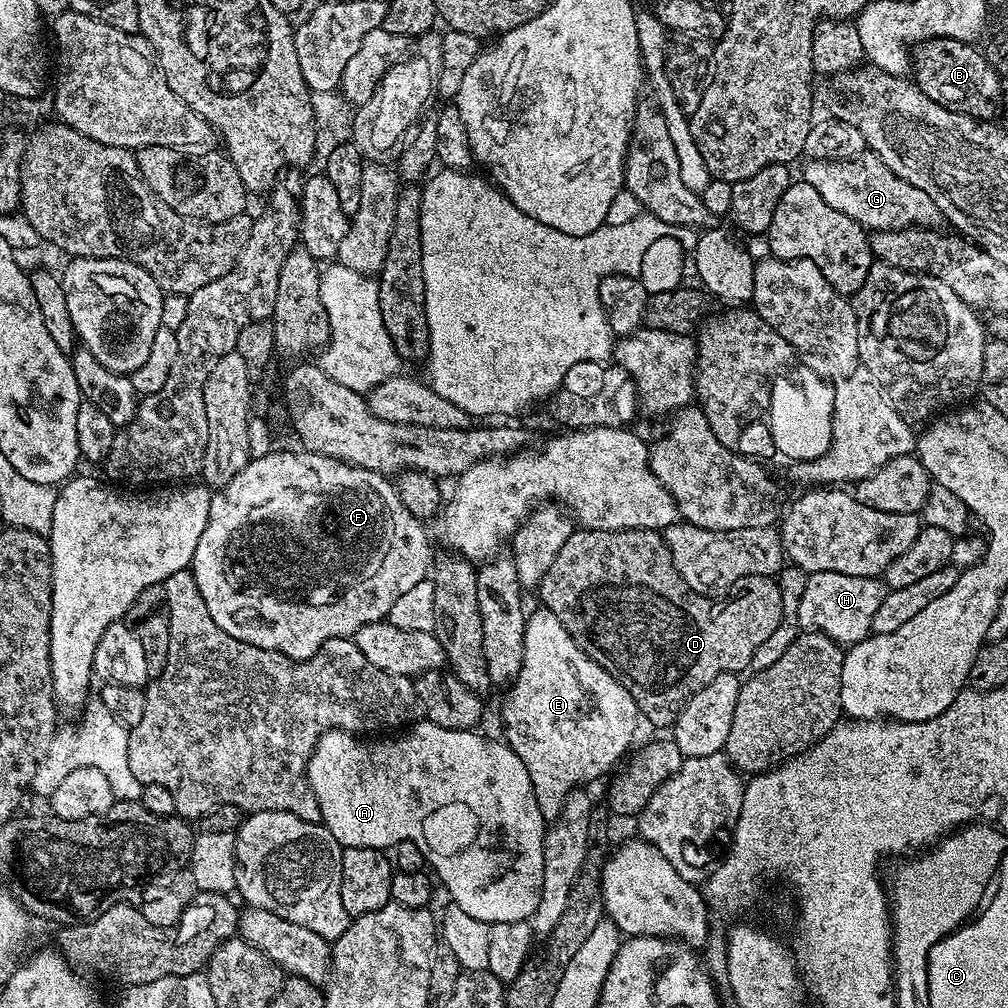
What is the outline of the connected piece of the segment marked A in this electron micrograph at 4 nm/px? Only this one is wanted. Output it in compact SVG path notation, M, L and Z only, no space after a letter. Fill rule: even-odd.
M424 718L413 723L407 731L400 734L405 736L400 736L397 740L367 744L366 741L359 740L364 739L359 735L343 732L341 728L331 728L330 731L320 735L320 741L314 746L312 756L308 759L308 781L314 790L314 798L318 798L318 810L324 827L330 830L330 834L334 834L334 838L344 848L392 850L398 842L409 840L419 844L424 851L427 867L431 869L439 883L440 880L444 883L445 890L452 895L451 903L455 907L466 910L470 918L478 918L478 922L486 925L519 920L531 921L534 910L538 910L538 898L542 894L546 821L542 818L542 810L538 810L538 801L534 798L534 786L530 782L530 774L526 774L526 766L522 766L522 758L518 758L518 754L514 754L514 750L508 747L507 743L499 739L487 740L478 733L479 731L476 730L443 729L442 726Z

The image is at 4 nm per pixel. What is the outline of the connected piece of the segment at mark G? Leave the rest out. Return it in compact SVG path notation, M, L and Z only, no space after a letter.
M871 154L854 160L808 160L805 165L803 183L814 186L829 206L842 210L842 214L854 218L866 230L897 232L903 228L941 227L942 217L930 194L898 178L894 170Z

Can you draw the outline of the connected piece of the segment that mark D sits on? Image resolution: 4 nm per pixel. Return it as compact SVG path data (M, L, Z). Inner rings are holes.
M593 528L573 530L570 538L566 538L562 550L558 550L558 558L554 558L550 570L546 570L546 574L541 578L538 595L540 595L539 603L543 607L549 608L558 618L558 622L562 622L562 626L566 626L566 630L576 639L581 650L591 660L598 662L598 666L602 666L602 670L606 670L615 680L622 682L622 686L626 686L626 690L630 690L630 698L634 698L637 713L643 719L645 716L654 727L664 728L664 730L671 729L688 699L694 694L698 694L698 690L702 690L702 686L706 686L706 682L718 678L718 674L723 672L743 673L742 670L745 671L749 667L754 650L758 647L765 647L768 644L767 640L782 628L782 594L779 583L773 577L747 576L734 582L731 588L727 589L726 594L719 598L692 592L686 586L686 582L682 582L682 578L670 558L670 550L666 546L663 535L655 528L623 528L617 532L594 530Z

